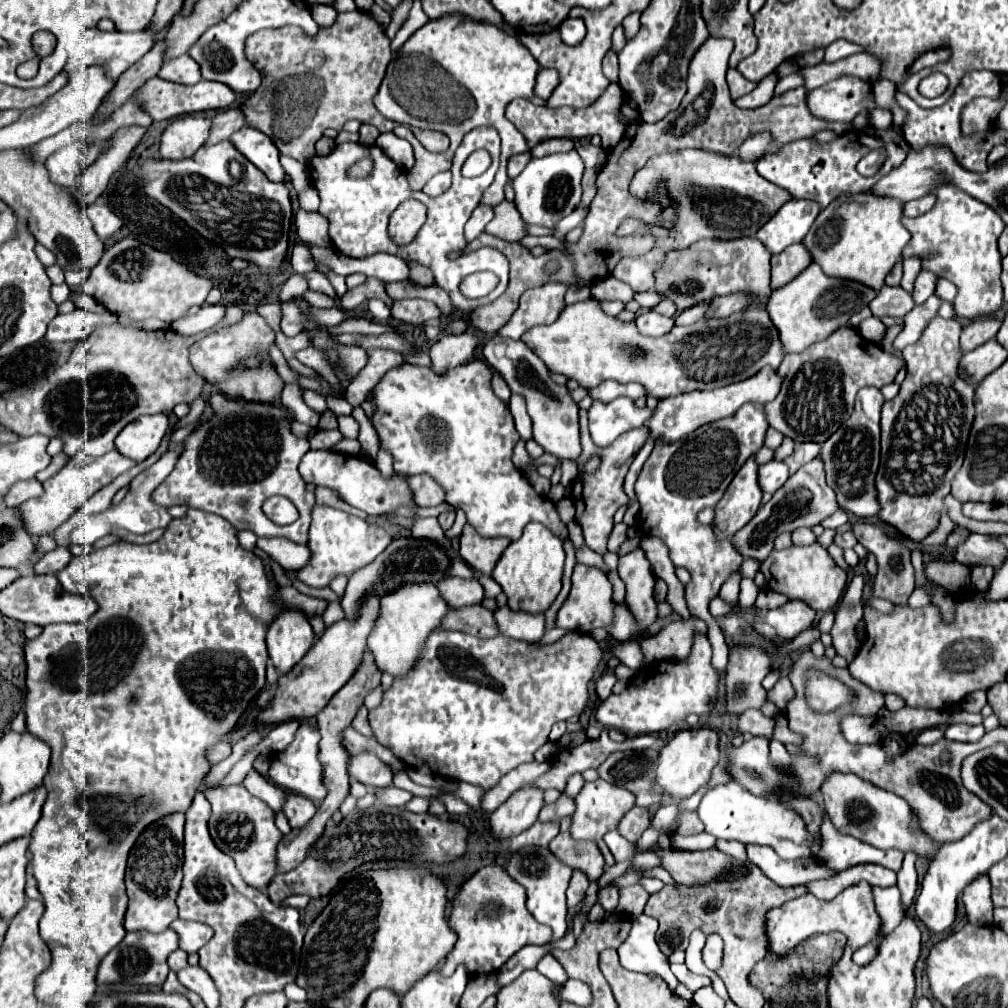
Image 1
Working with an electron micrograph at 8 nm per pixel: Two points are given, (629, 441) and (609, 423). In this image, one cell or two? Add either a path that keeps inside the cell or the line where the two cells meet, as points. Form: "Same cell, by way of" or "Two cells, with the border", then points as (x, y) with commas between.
Two cells, with the border (588, 411), (589, 431), (594, 444), (599, 447), (609, 446), (620, 434), (628, 430), (644, 427)

